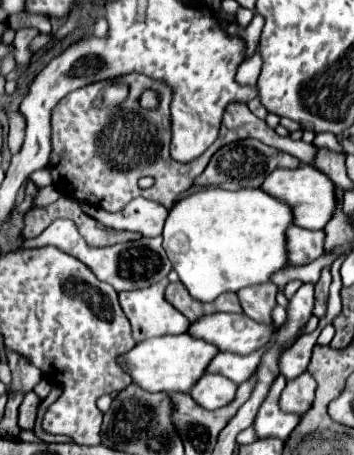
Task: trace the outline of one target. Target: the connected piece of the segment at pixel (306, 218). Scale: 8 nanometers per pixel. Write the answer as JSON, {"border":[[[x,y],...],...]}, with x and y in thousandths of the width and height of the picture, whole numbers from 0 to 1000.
{"border":[[[847,360],[836,374],[797,374],[797,369],[774,374],[774,382],[763,382],[763,391],[751,391],[751,400],[740,404],[740,418],[819,444],[831,462],[831,492],[870,501],[870,505],[910,505],[955,457],[949,404],[932,400],[921,382],[887,374],[870,360]]]}

